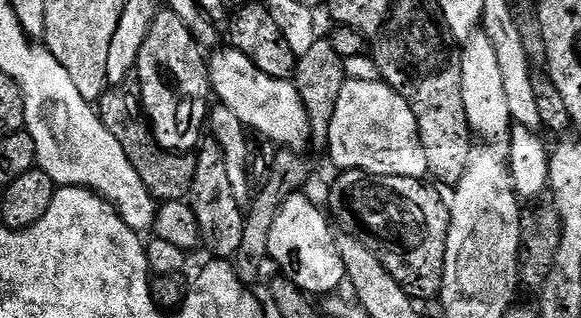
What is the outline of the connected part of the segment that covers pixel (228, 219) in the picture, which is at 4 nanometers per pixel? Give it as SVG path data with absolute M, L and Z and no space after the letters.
M213 138L203 139L196 149L196 172L190 187L188 203L196 214L204 248L206 244L208 251L215 252L218 256L234 258L240 250L246 218L243 205L238 204L236 194L232 194L228 166L224 162L224 150L220 150Z

